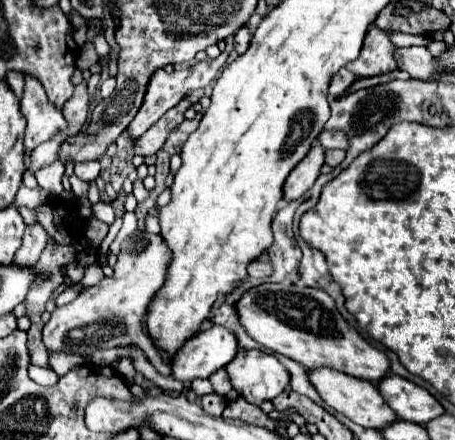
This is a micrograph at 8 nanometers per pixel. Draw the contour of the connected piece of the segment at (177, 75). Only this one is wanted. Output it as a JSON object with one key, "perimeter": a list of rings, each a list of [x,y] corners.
{"perimeter":[[[221,52],[215,60],[203,60],[203,62],[195,62],[193,66],[189,66],[187,70],[175,70],[171,74],[167,74],[165,70],[157,70],[155,78],[151,78],[149,86],[147,86],[147,94],[145,94],[145,102],[141,106],[141,110],[137,112],[135,120],[127,126],[129,138],[139,138],[145,130],[149,130],[167,110],[171,110],[173,106],[177,106],[181,102],[181,98],[187,94],[187,90],[195,90],[195,88],[205,88],[209,82],[213,82],[219,74],[219,70],[223,68],[223,64],[227,62],[227,52]]]}

